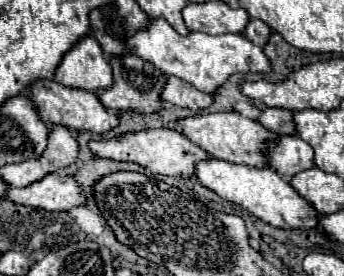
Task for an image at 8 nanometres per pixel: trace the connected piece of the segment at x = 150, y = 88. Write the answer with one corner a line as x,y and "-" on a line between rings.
129,54
129,56
121,56
121,58
109,58
111,66
113,66
113,74
115,74
115,82
111,88
107,90
99,90
99,100
103,102
105,108
111,108
115,112
125,112
125,110
133,110
133,112
159,112
159,108
163,108
163,100
161,100
161,92
163,92
163,80
165,76
147,60

